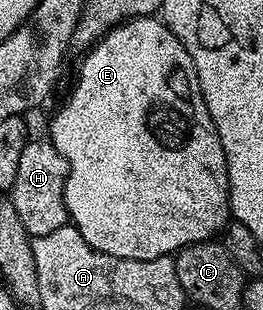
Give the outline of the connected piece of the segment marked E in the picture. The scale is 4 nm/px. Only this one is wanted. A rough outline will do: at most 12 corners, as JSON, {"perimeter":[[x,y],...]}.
{"perimeter":[[161,19],[83,56],[48,139],[90,248],[232,220],[196,66]]}

